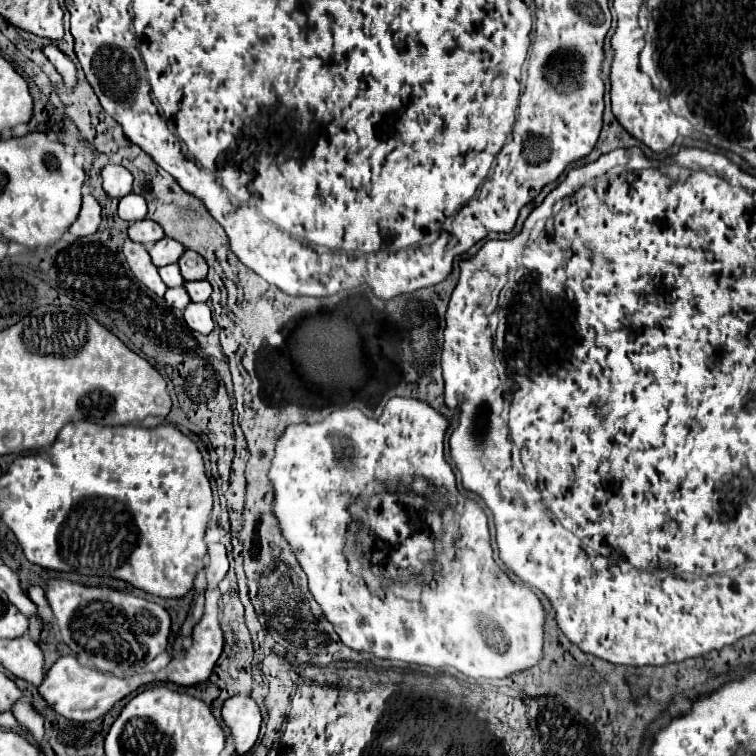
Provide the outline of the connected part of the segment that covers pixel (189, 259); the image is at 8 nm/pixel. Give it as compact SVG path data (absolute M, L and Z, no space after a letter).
M184 251L184 255L178 261L182 277L186 281L198 281L198 279L206 279L208 273L208 265L204 261L202 255L198 255L196 251Z

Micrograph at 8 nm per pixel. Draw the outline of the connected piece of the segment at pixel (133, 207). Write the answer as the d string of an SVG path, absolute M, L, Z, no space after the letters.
M128 193L126 197L120 199L118 203L118 215L124 221L140 221L146 217L146 199L136 193Z

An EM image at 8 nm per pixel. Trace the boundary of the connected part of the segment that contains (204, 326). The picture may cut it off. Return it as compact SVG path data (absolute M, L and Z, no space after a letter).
M190 303L184 311L184 319L192 331L208 335L214 329L212 321L212 311L206 303Z

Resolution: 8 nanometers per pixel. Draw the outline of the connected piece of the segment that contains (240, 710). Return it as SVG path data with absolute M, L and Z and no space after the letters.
M246 695L230 697L228 701L224 701L222 719L230 727L236 753L238 755L248 753L258 739L258 731L260 731L260 723L262 723L256 701Z

